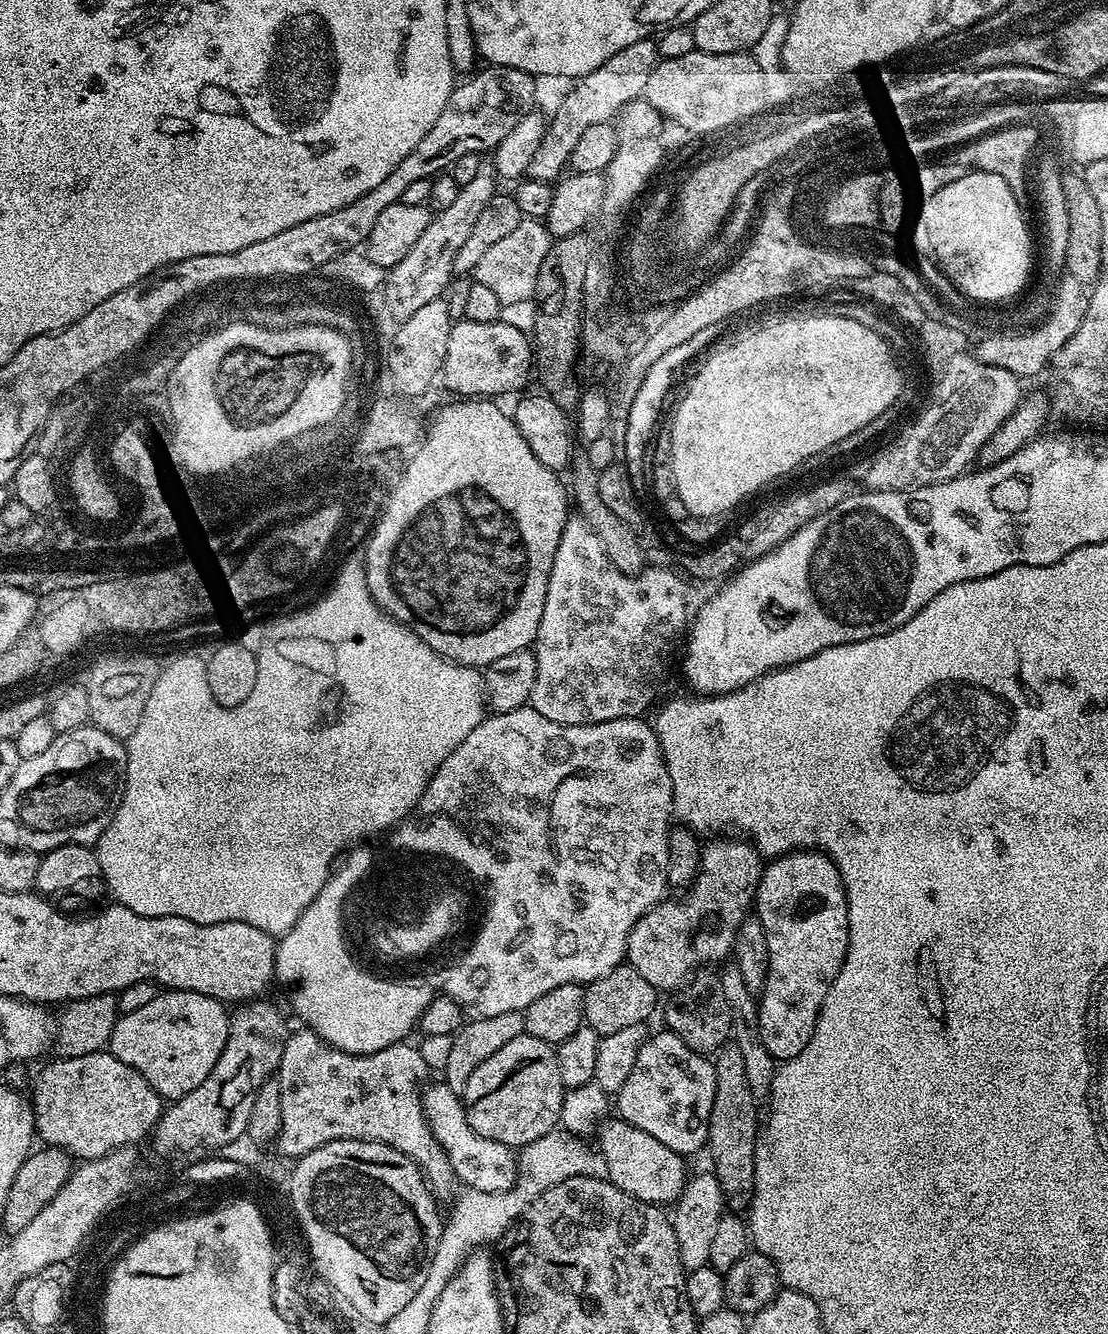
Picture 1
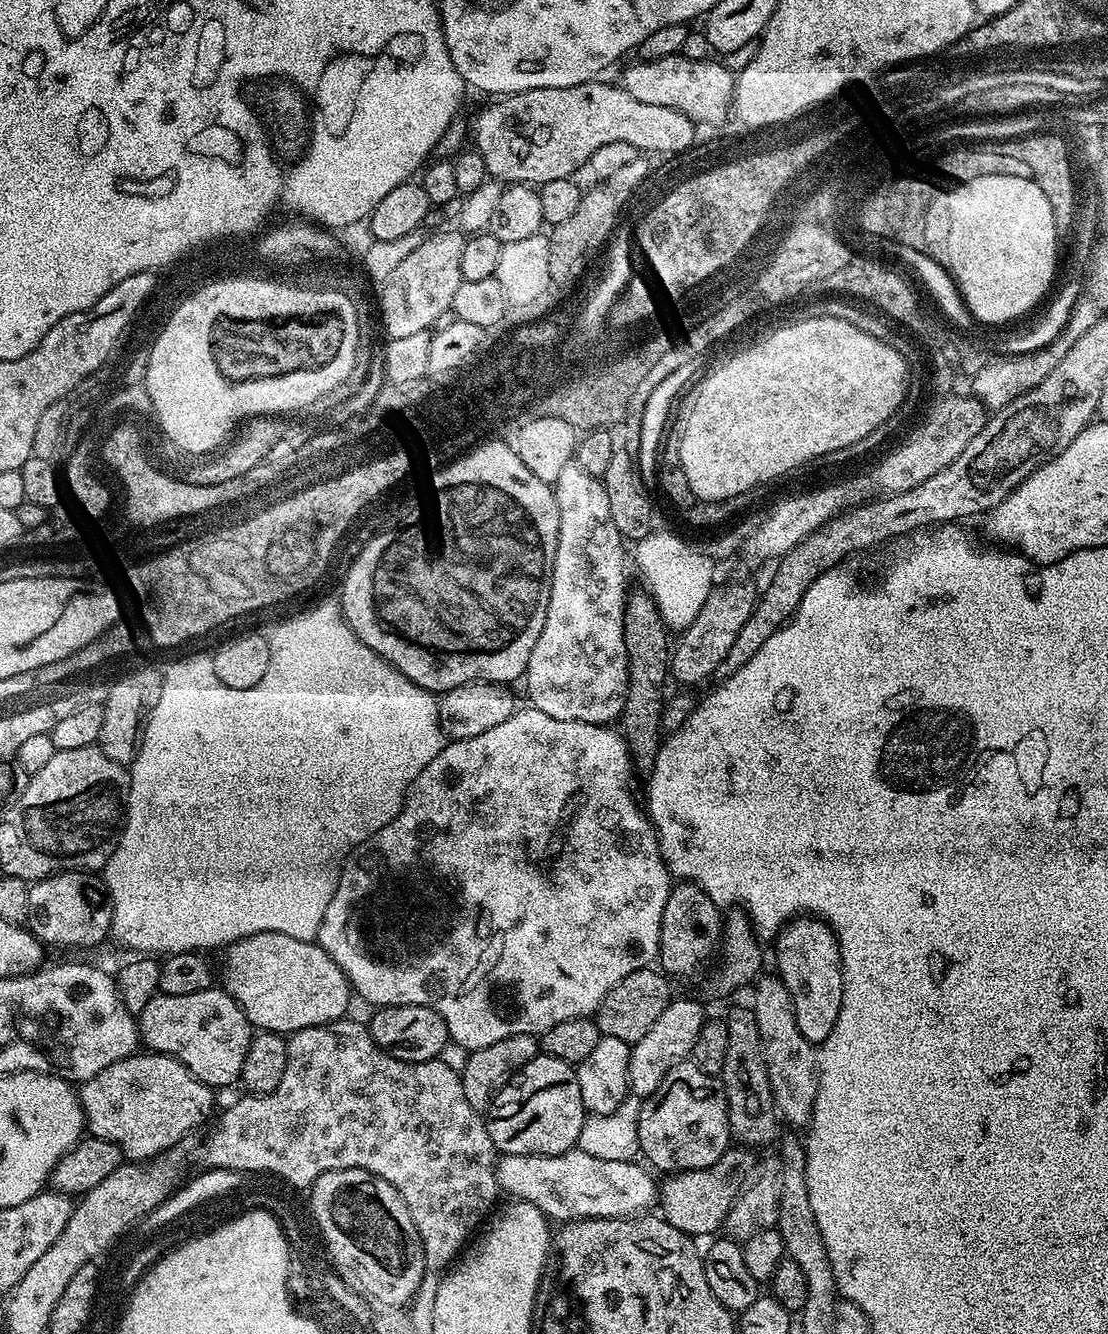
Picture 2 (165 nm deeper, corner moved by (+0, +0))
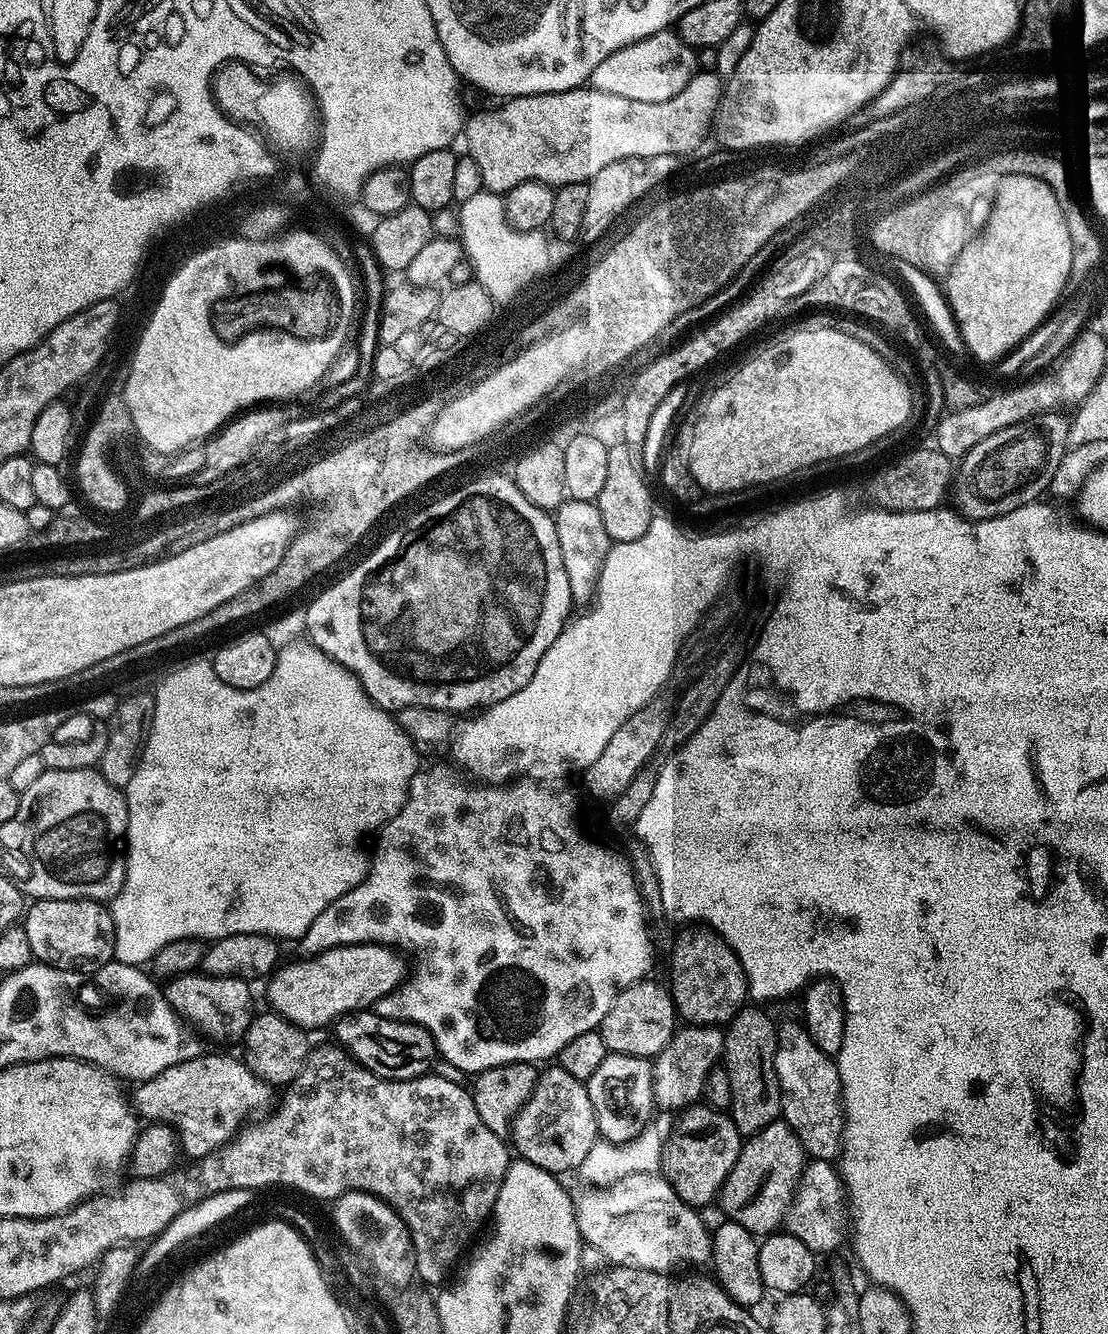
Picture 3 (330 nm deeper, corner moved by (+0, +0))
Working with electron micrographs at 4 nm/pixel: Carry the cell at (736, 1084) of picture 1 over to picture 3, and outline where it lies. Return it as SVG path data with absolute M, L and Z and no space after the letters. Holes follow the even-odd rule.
M741 1007L723 1029L724 1055L722 1057L722 1067L730 1074L732 1095L730 1115L734 1126L744 1138L761 1132L766 1126L781 1119L780 1083L774 1070L777 1021L771 1020L760 1009L763 1007L748 1007Z

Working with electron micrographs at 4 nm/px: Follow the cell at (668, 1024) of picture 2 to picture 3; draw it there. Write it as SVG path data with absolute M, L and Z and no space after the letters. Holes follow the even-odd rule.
M680 1026L670 1042L652 1060L652 1102L664 1112L679 1113L699 1101L704 1094L706 1074L721 1063L724 1034L716 1026Z

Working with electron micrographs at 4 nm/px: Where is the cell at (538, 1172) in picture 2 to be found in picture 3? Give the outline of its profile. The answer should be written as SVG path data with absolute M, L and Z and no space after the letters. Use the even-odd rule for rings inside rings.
M656 1172L630 1174L607 1186L588 1186L574 1196L576 1231L579 1239L597 1248L608 1259L607 1263L622 1268L641 1268L651 1272L671 1273L675 1264L704 1264L712 1259L710 1228L700 1221L701 1213L692 1208L668 1185L663 1175Z

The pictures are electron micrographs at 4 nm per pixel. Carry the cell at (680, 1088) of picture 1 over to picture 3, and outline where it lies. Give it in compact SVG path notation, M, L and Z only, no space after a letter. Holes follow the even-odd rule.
M696 1102L684 1108L673 1120L676 1121L672 1124L672 1132L670 1128L664 1138L659 1171L668 1181L668 1185L676 1191L678 1198L682 1198L682 1202L700 1210L703 1209L703 1204L708 1204L711 1200L713 1203L719 1197L720 1188L726 1182L726 1178L740 1153L742 1137L727 1111L713 1108L704 1102Z

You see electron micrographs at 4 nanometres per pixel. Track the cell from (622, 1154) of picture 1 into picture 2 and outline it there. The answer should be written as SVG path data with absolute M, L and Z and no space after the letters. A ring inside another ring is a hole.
M732 1146L728 1151L705 1168L699 1168L693 1172L678 1172L667 1177L665 1184L661 1183L658 1188L658 1208L663 1219L668 1221L670 1226L682 1230L688 1236L701 1238L700 1236L711 1237L712 1231L723 1225L730 1206L740 1195L745 1187L744 1179L752 1168L753 1153L744 1146Z

